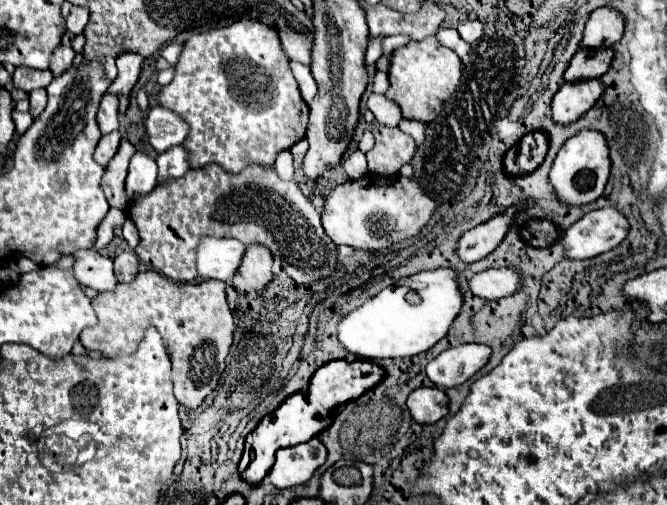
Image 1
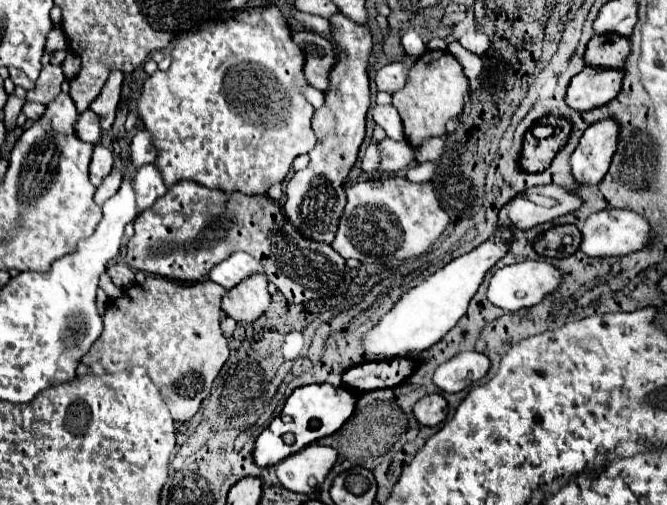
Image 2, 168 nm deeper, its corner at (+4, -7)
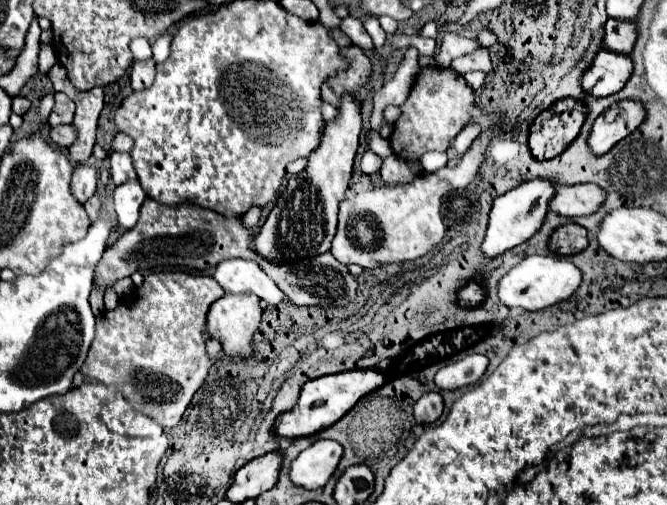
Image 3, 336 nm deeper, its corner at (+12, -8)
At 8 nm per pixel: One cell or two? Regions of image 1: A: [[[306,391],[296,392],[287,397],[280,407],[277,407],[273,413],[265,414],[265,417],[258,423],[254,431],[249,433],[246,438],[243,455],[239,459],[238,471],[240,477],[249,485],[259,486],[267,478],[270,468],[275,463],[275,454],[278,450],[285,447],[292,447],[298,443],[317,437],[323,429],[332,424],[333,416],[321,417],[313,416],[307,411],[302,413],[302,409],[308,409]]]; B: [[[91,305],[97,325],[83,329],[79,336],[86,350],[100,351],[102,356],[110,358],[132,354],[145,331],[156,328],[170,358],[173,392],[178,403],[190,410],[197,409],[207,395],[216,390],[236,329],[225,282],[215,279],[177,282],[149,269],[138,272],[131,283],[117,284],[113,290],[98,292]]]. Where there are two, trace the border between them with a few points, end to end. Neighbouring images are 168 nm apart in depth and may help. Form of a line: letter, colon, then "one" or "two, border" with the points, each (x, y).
A: one
B: one

